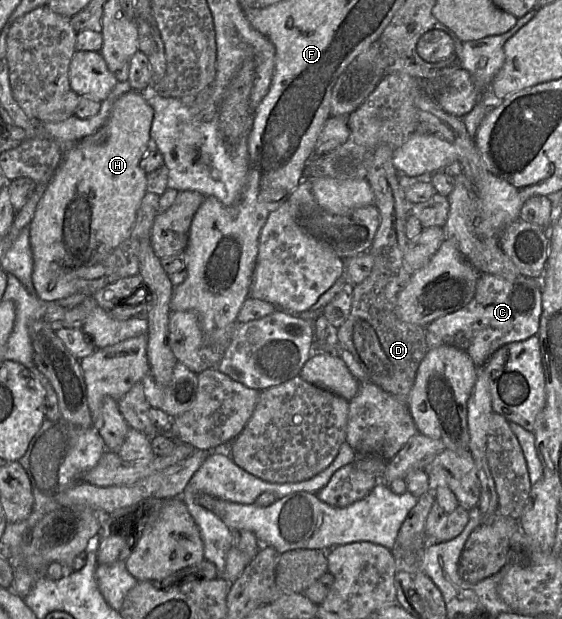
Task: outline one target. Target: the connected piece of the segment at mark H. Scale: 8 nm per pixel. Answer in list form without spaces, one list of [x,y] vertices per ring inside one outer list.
[[[130,90],[113,103],[104,125],[105,140],[102,143],[83,143],[81,139],[64,145],[66,148],[61,164],[46,186],[28,225],[33,255],[32,283],[41,300],[59,301],[75,294],[76,271],[101,263],[130,235],[137,210],[147,192],[147,173],[139,163],[152,145],[150,130],[153,117],[154,110],[145,95]]]

